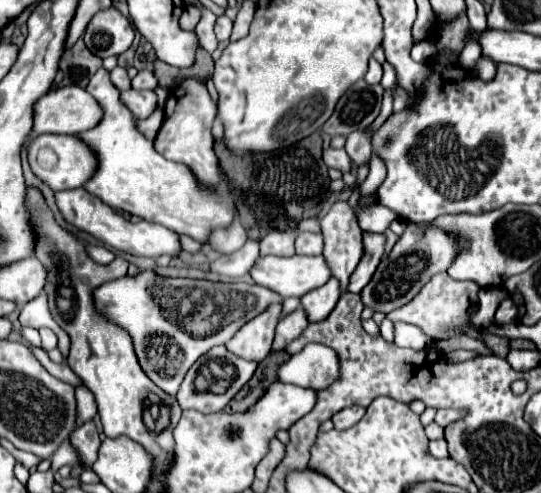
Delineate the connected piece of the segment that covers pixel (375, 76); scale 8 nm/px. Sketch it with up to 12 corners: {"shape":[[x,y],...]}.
{"shape":[[375,58],[369,60],[365,80],[379,84],[383,76],[381,64]]}

